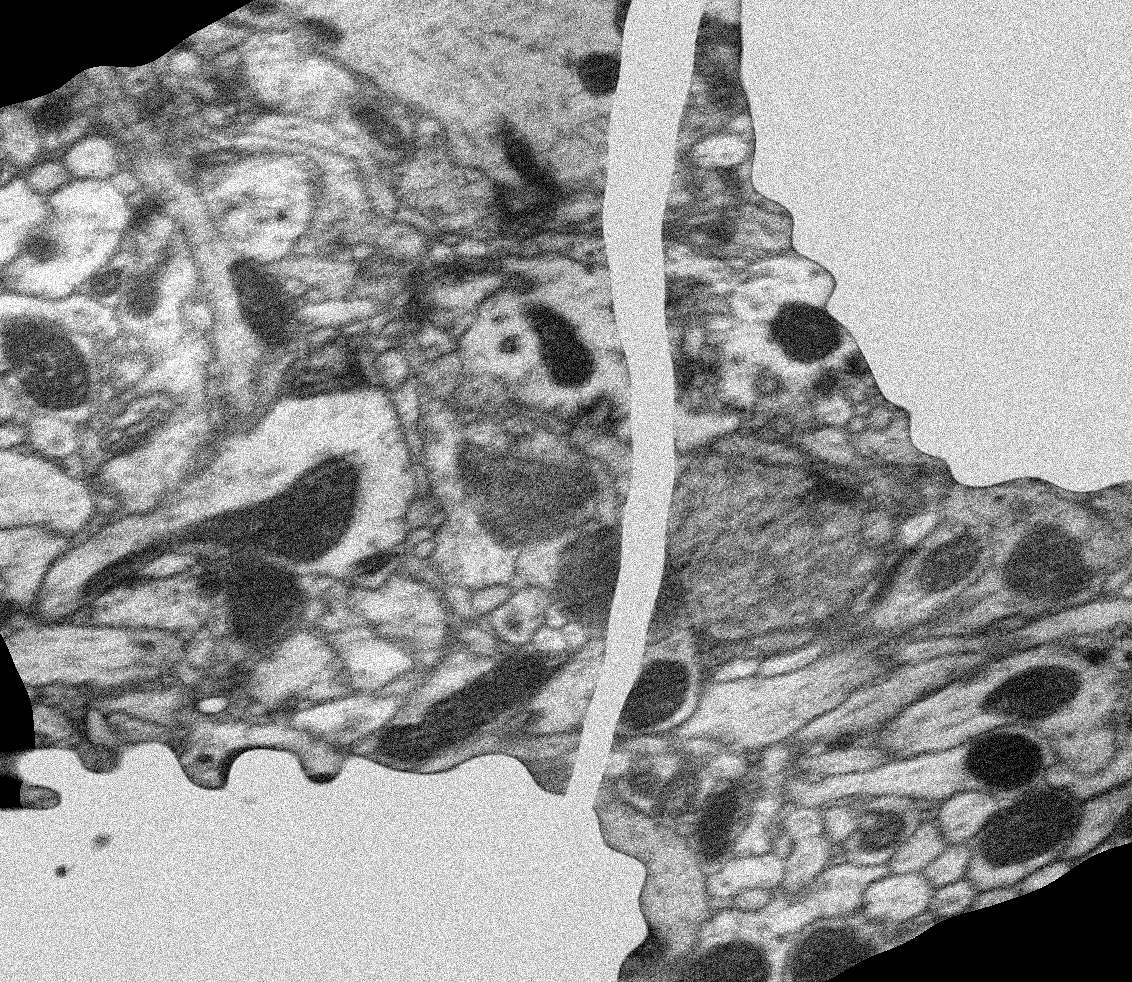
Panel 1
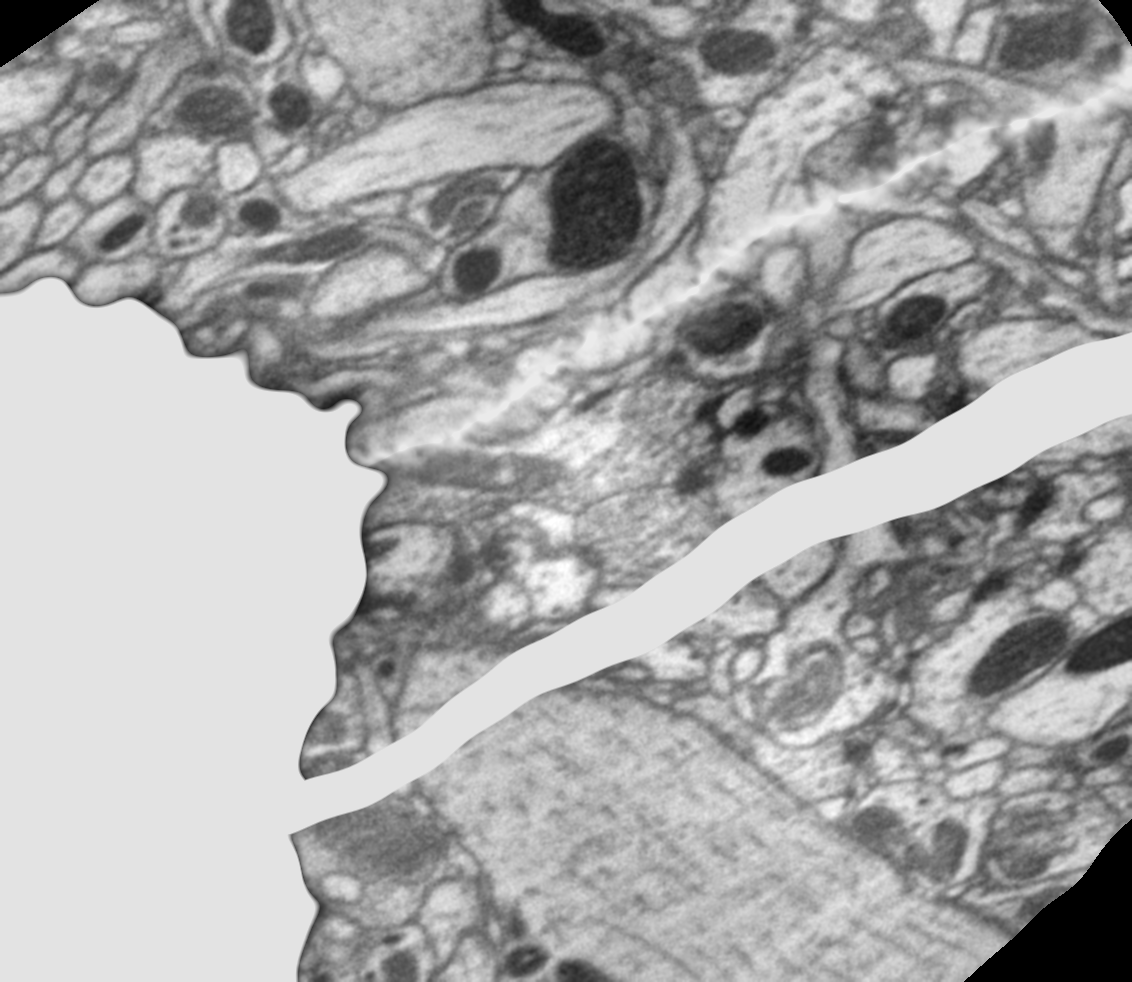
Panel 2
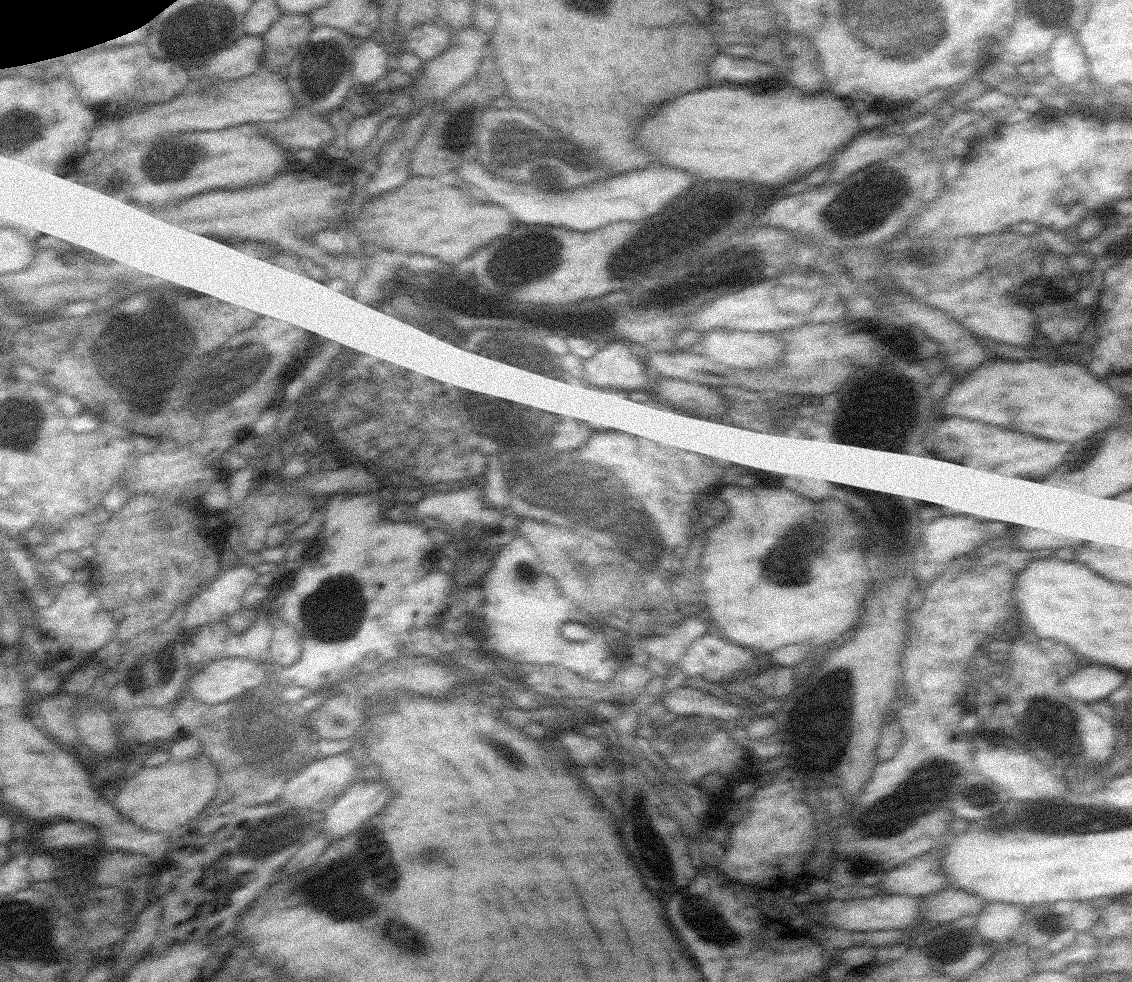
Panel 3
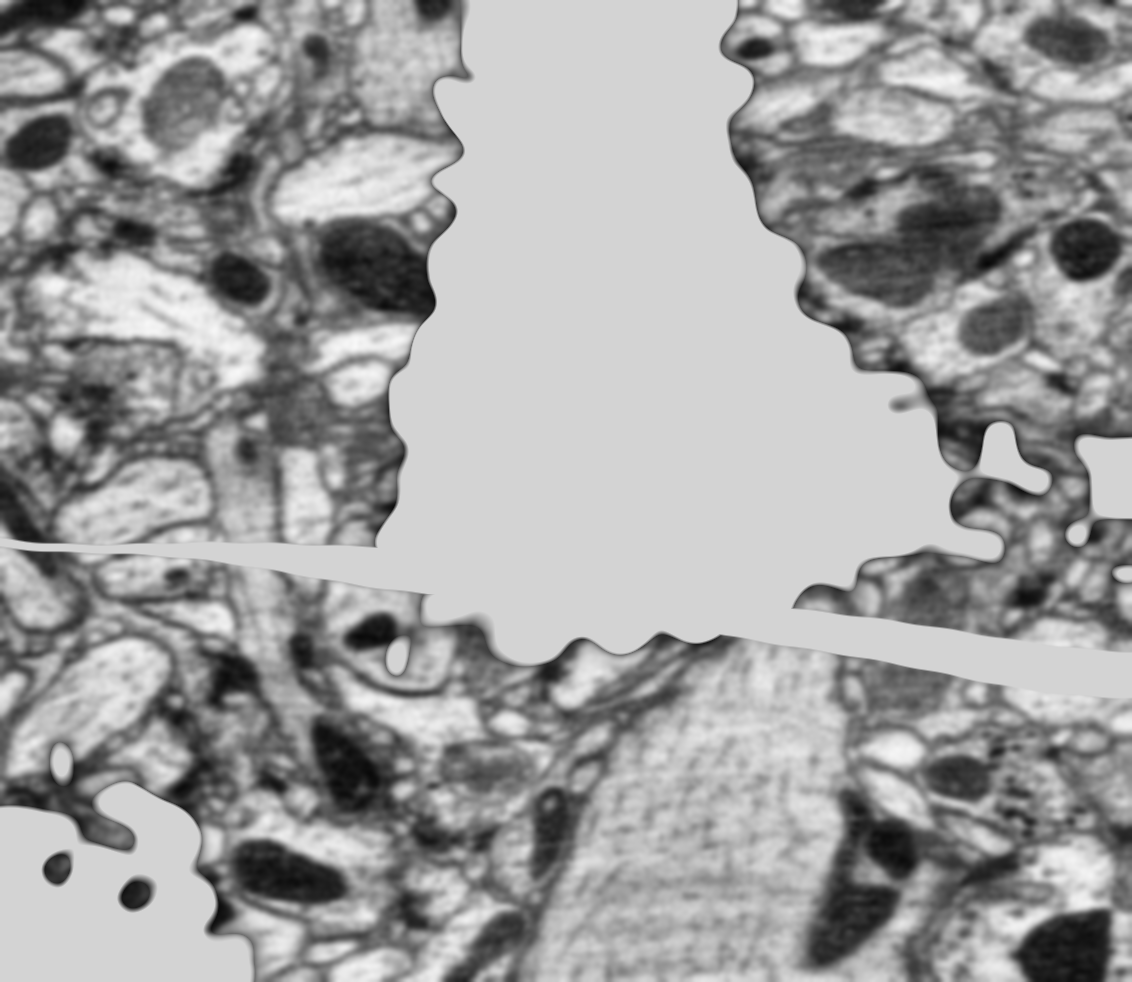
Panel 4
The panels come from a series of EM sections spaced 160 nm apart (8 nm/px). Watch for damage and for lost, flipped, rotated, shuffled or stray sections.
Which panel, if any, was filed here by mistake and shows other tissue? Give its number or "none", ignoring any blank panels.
none

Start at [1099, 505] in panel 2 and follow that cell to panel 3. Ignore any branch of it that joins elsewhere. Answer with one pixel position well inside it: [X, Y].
[1092, 685]

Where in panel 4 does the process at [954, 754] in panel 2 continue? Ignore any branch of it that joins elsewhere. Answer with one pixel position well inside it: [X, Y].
[319, 954]

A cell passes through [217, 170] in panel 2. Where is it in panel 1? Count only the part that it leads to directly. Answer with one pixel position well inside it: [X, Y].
[838, 820]

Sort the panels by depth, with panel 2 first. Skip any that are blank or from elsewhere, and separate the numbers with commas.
2, 4, 3, 1

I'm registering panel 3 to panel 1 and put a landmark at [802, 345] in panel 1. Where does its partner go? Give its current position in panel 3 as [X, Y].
[337, 592]

